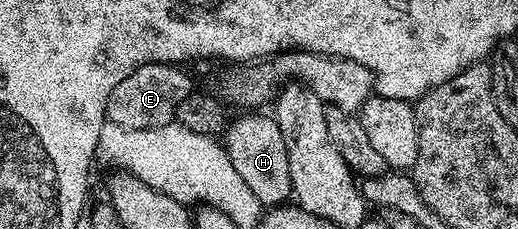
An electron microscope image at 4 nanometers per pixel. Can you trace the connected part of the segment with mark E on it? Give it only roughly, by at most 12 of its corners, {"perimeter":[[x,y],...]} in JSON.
{"perimeter":[[148,63],[111,90],[108,123],[156,129],[195,88],[176,65]]}

